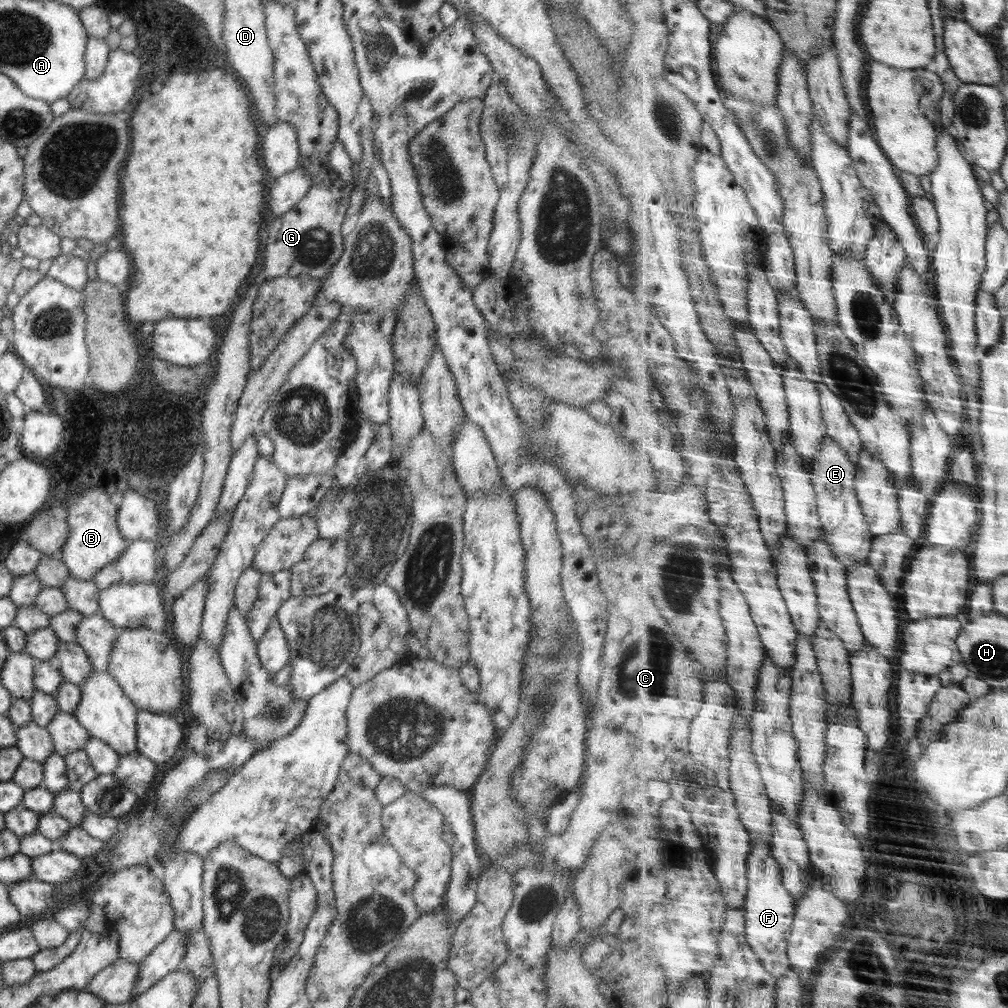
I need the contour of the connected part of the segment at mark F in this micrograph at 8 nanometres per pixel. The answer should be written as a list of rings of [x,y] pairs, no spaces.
[[[751,834],[752,852],[749,856],[749,893],[745,911],[747,912],[746,938],[762,964],[768,964],[768,970],[782,978],[793,968],[790,962],[789,948],[791,936],[795,931],[795,918],[798,911],[795,897],[784,884],[783,865],[775,857],[770,840]]]

